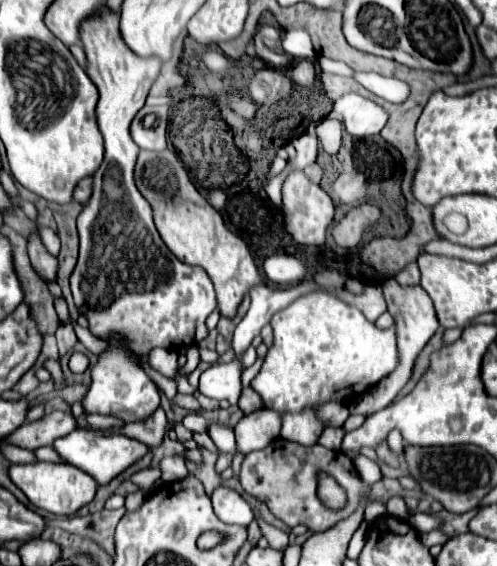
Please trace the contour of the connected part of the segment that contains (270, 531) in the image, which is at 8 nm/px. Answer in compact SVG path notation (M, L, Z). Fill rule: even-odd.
M256 516L256 518L260 522L260 528L262 528L266 540L270 542L270 546L276 548L276 550L284 550L288 546L288 534L282 532L282 530L278 530L278 528L274 528L274 526L270 526L270 524L266 524L260 516Z

